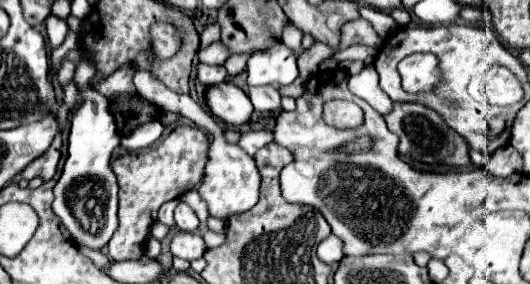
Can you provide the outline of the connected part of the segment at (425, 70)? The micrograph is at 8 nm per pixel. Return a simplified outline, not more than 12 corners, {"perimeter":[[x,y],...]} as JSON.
{"perimeter":[[412,54],[400,62],[408,92],[432,90],[440,82],[434,54]]}

